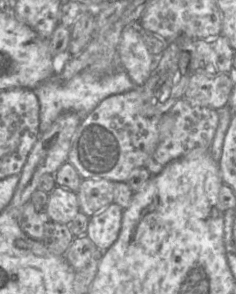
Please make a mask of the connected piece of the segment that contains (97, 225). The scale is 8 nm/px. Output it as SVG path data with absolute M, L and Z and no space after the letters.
M111 203L89 218L86 235L102 251L109 249L117 240L124 209Z

